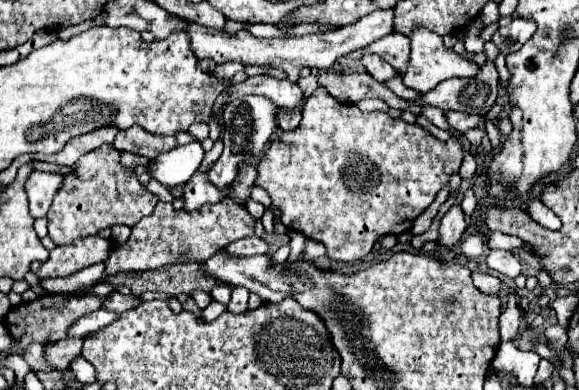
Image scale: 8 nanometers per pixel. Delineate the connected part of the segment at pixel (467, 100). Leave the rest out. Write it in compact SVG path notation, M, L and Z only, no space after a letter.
M486 42L484 44L484 52L486 52L486 64L482 66L478 76L474 76L474 78L450 78L450 80L444 80L434 90L422 94L422 104L438 106L444 112L456 110L456 112L468 112L468 114L486 116L486 112L492 108L492 104L498 98L498 70L494 66L494 60L500 54L500 50L494 46L494 42Z

